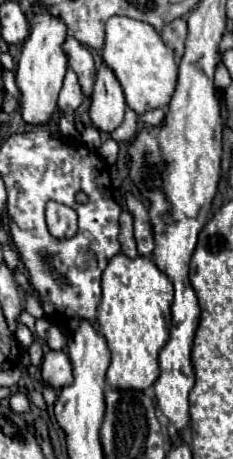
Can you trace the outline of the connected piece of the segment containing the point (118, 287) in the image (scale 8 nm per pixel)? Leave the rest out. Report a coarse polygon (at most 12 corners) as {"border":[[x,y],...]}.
{"border":[[148,257],[102,273],[108,385],[146,391],[174,287]]}

